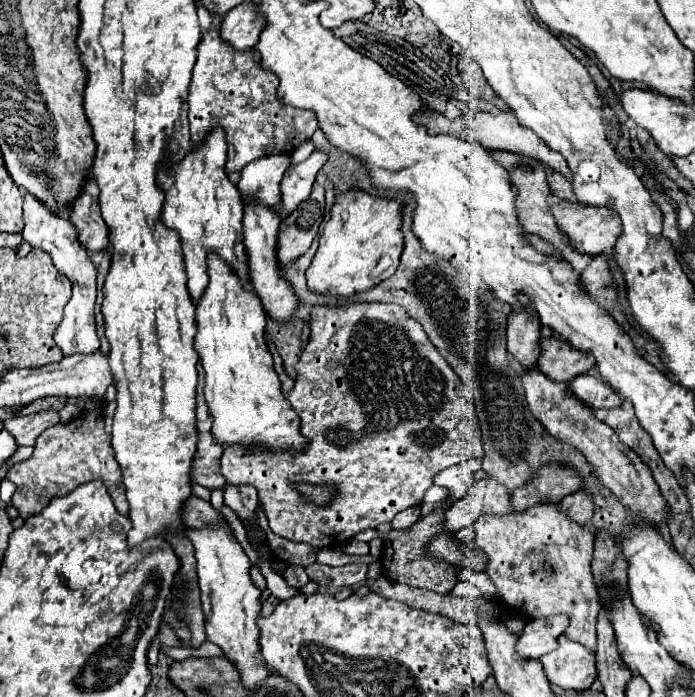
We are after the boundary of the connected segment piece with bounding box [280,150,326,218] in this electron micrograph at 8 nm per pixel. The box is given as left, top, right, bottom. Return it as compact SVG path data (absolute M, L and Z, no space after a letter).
M314 150L306 162L298 166L290 166L286 170L282 180L282 200L280 200L282 218L288 216L288 212L294 212L294 208L298 208L302 200L308 200L312 186L316 182L316 174L324 162L326 162L326 154L320 150Z

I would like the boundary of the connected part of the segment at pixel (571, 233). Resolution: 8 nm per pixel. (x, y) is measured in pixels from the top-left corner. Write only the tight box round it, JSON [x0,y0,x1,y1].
[550,202,620,256]

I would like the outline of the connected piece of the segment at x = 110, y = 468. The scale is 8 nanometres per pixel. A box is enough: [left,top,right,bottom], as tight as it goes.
[6,408,128,518]

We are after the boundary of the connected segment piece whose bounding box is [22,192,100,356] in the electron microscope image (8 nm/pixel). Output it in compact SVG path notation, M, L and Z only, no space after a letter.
M30 192L24 196L24 230L22 236L26 242L30 242L34 248L46 250L52 256L54 266L72 282L72 298L66 304L64 320L60 322L54 342L60 346L64 356L70 354L92 354L98 350L100 342L96 336L96 324L94 324L94 302L96 302L96 268L90 262L90 256L86 248L78 242L76 228L50 208L42 200L36 200Z

